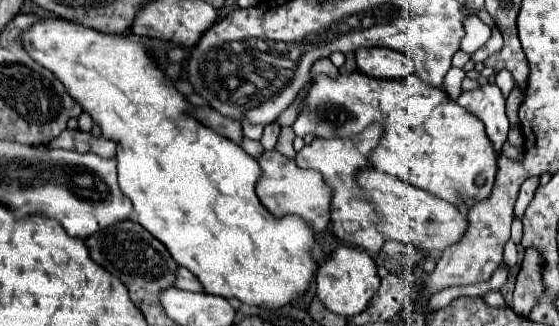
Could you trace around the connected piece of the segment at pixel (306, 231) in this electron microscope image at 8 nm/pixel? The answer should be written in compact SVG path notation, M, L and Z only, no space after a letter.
M48 18L48 20L42 20L38 24L34 24L26 34L24 34L24 48L26 52L38 62L42 64L44 68L52 70L66 86L68 94L80 102L82 110L84 112L90 112L92 118L100 124L102 128L102 134L110 140L114 140L120 148L118 152L118 184L120 184L120 190L132 200L132 206L134 206L134 216L136 216L136 222L146 228L154 238L158 238L166 248L168 252L172 254L172 258L188 268L202 284L204 288L204 294L212 294L212 296L222 296L222 298L238 298L240 302L248 304L248 306L258 306L258 308L264 308L264 310L278 310L298 298L302 298L310 284L312 284L312 278L318 270L318 262L312 258L312 246L316 242L316 234L312 230L312 226L308 226L308 222L304 222L300 216L284 216L282 220L274 218L258 200L254 188L256 188L256 182L260 180L262 176L262 170L258 166L258 162L248 156L238 144L234 144L232 140L216 134L214 130L208 130L206 126L202 126L200 122L196 122L192 116L188 118L186 116L186 110L190 110L192 106L184 100L184 96L172 86L172 82L168 82L164 78L164 72L156 66L156 62L152 60L152 56L148 54L146 46L142 46L140 42L132 40L130 36L116 36L116 34L102 34L98 30L92 30L92 28L84 28L80 24L74 24L74 22L66 22L66 20L54 20L54 18Z

